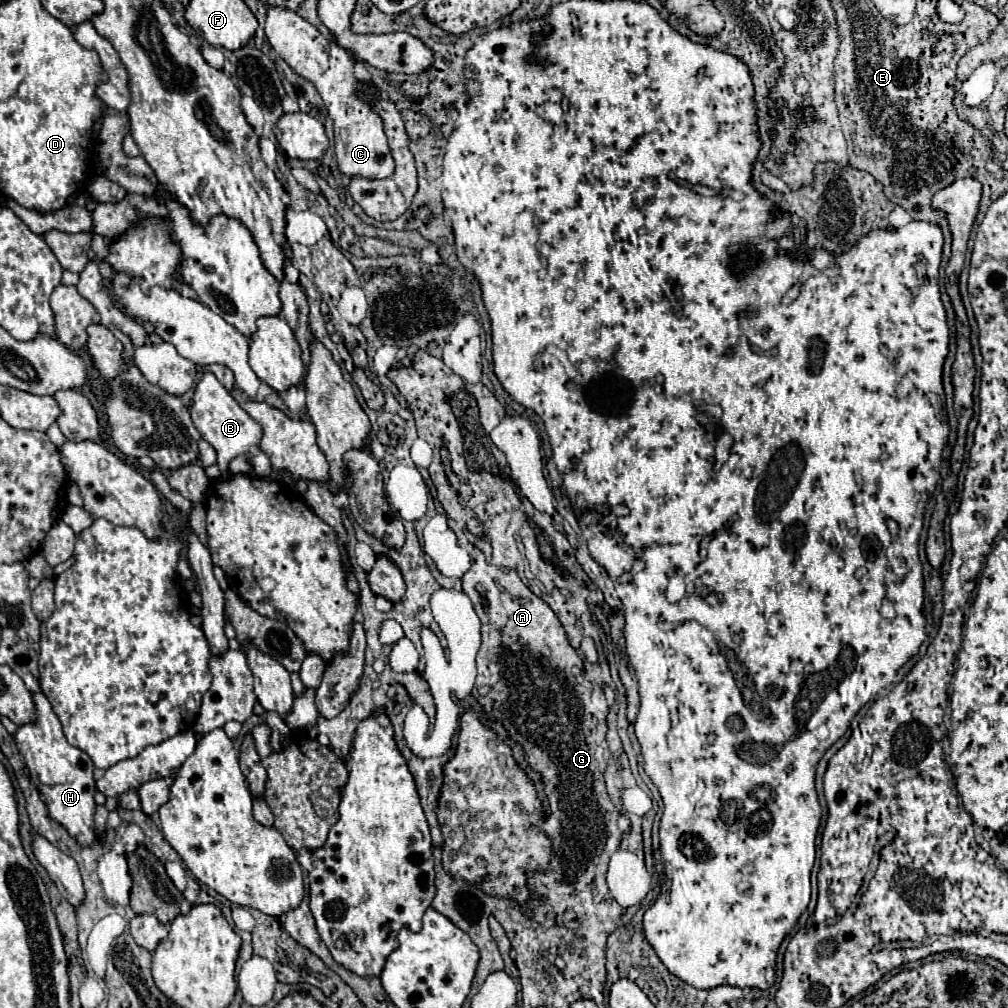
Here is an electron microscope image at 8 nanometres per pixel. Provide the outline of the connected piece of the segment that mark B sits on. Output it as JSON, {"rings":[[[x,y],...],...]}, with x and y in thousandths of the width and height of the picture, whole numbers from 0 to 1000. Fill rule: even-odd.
{"rings":[[[202,368],[202,376],[192,386],[188,414],[194,422],[194,426],[200,430],[200,434],[214,445],[218,467],[224,467],[228,457],[238,451],[246,453],[246,457],[250,459],[250,465],[256,471],[264,471],[268,467],[268,455],[258,443],[260,424],[228,394],[224,384],[208,368]]]}

